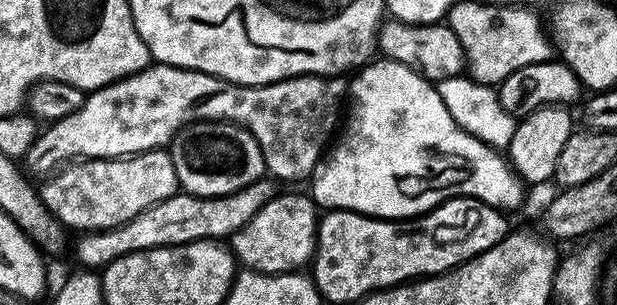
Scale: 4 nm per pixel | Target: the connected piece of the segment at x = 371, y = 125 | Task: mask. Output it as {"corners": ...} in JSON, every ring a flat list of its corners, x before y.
{"corners":[[379,60,363,66,351,78,350,100,342,125,344,138,327,150,318,172,310,181,310,196,317,206,324,211,349,209,367,217,385,219,415,219,452,197,477,197,501,211,518,208,524,201,525,186,508,182,510,165,505,154,458,127,450,111,446,111,446,103,442,103,442,95,438,95,435,84,421,73,397,61]]}

